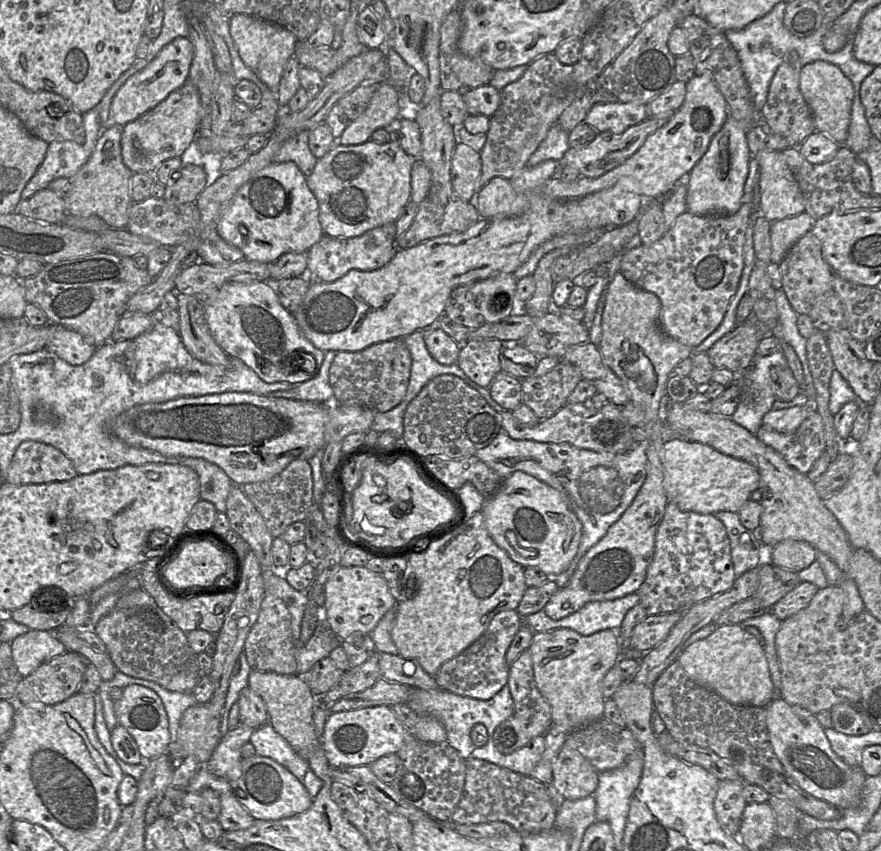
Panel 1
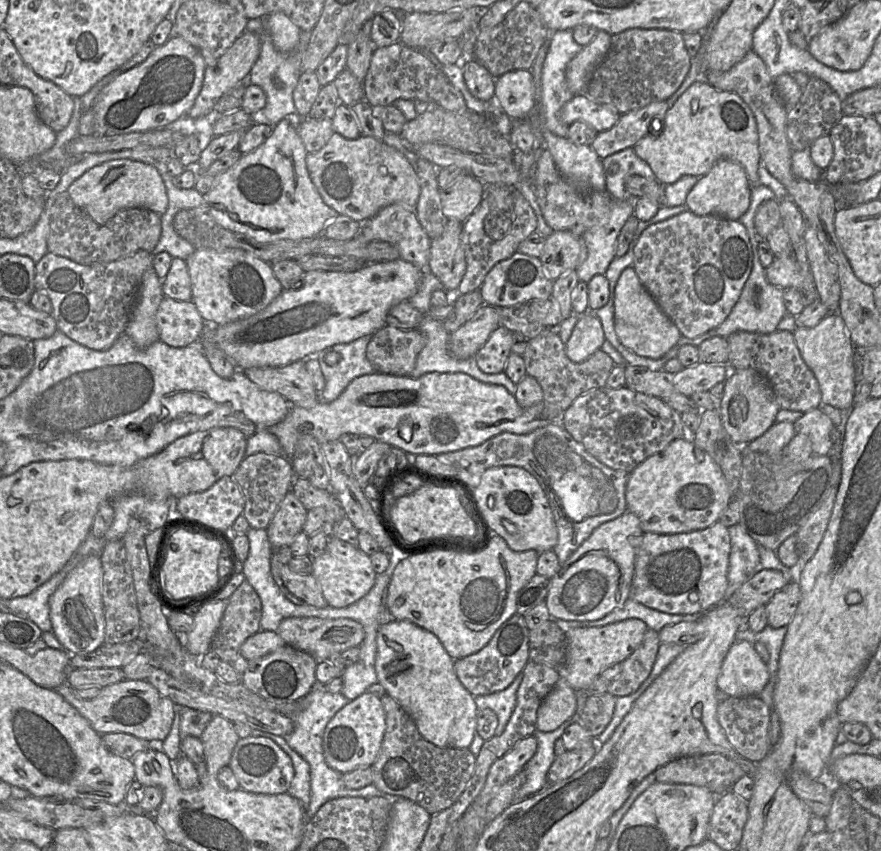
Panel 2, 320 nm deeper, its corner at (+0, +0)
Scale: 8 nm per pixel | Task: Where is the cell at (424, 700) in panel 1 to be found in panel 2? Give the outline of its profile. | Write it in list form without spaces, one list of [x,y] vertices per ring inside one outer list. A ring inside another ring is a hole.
[[[523,671],[520,672],[514,681],[504,690],[488,695],[474,696],[478,710],[484,708],[492,709],[498,717],[498,725],[495,735],[500,736],[516,706],[516,695],[519,685],[523,679]]]

